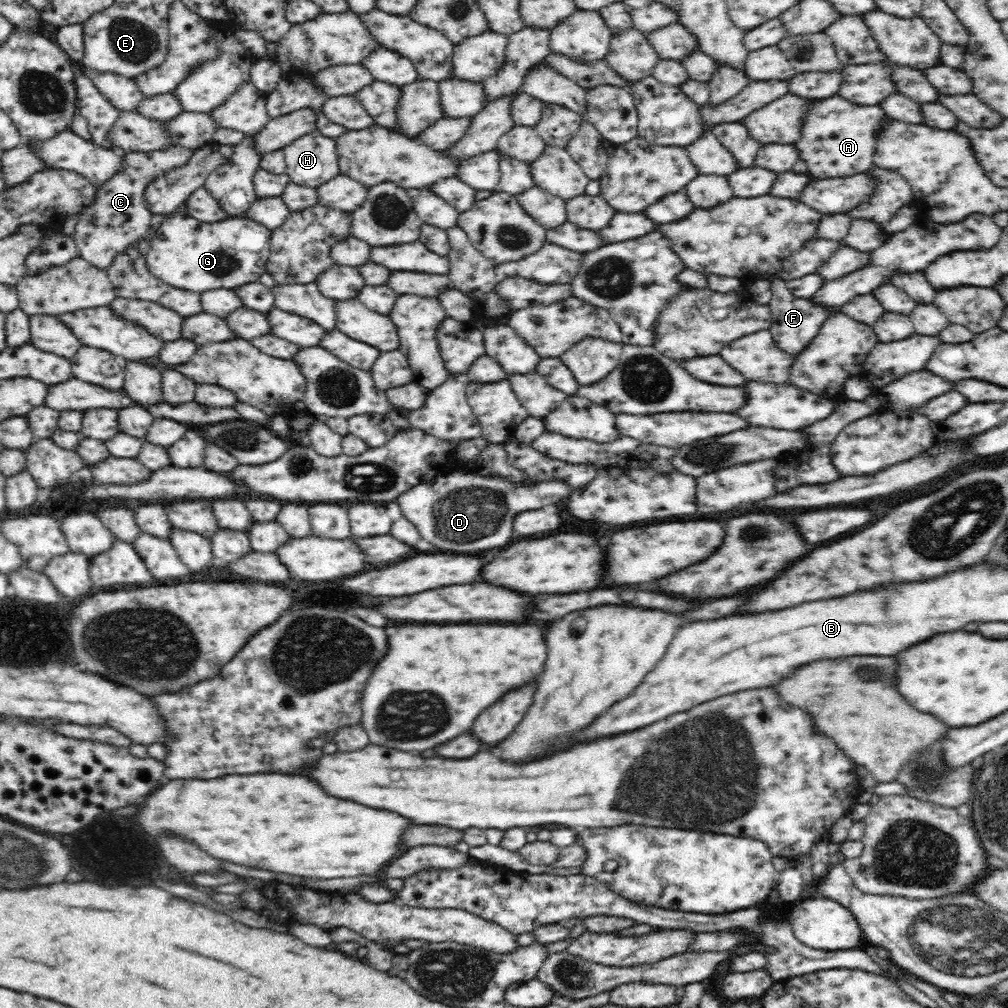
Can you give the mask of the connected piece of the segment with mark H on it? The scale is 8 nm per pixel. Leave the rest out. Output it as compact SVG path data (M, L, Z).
M314 129L283 148L286 174L295 184L316 189L341 175L336 141Z

